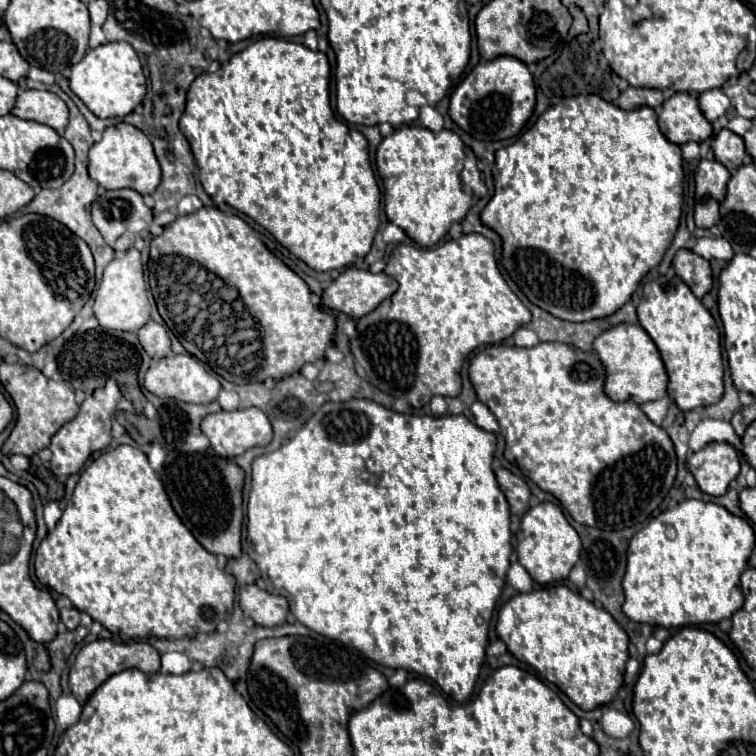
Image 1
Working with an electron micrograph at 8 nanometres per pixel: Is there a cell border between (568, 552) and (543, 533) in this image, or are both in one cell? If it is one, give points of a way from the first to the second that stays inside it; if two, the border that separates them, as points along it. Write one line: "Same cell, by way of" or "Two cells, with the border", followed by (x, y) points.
Same cell, by way of (570, 551), (575, 542), (566, 537)

